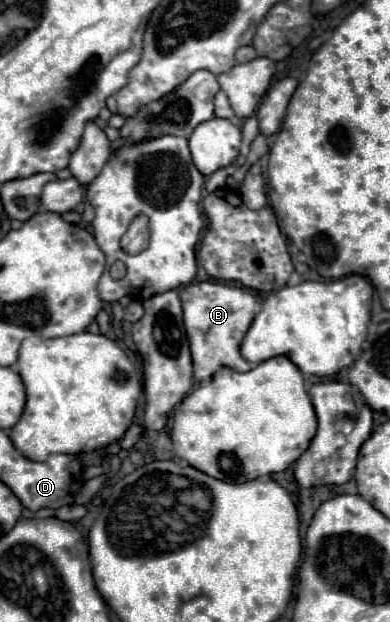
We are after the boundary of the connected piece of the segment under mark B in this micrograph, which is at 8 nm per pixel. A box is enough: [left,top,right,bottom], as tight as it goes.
[180,282,258,380]

